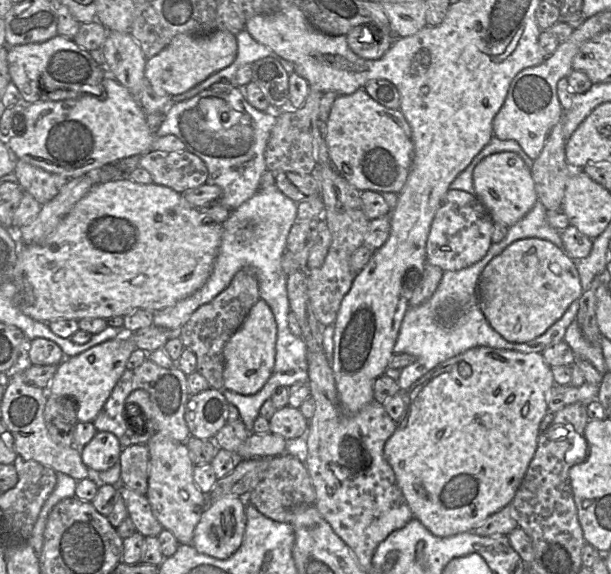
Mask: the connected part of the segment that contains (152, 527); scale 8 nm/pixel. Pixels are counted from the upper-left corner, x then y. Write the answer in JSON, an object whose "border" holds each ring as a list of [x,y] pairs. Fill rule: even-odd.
{"border":[[[119,484],[118,493],[124,500],[128,517],[136,531],[144,537],[157,537],[163,527],[155,518],[147,497]]]}

